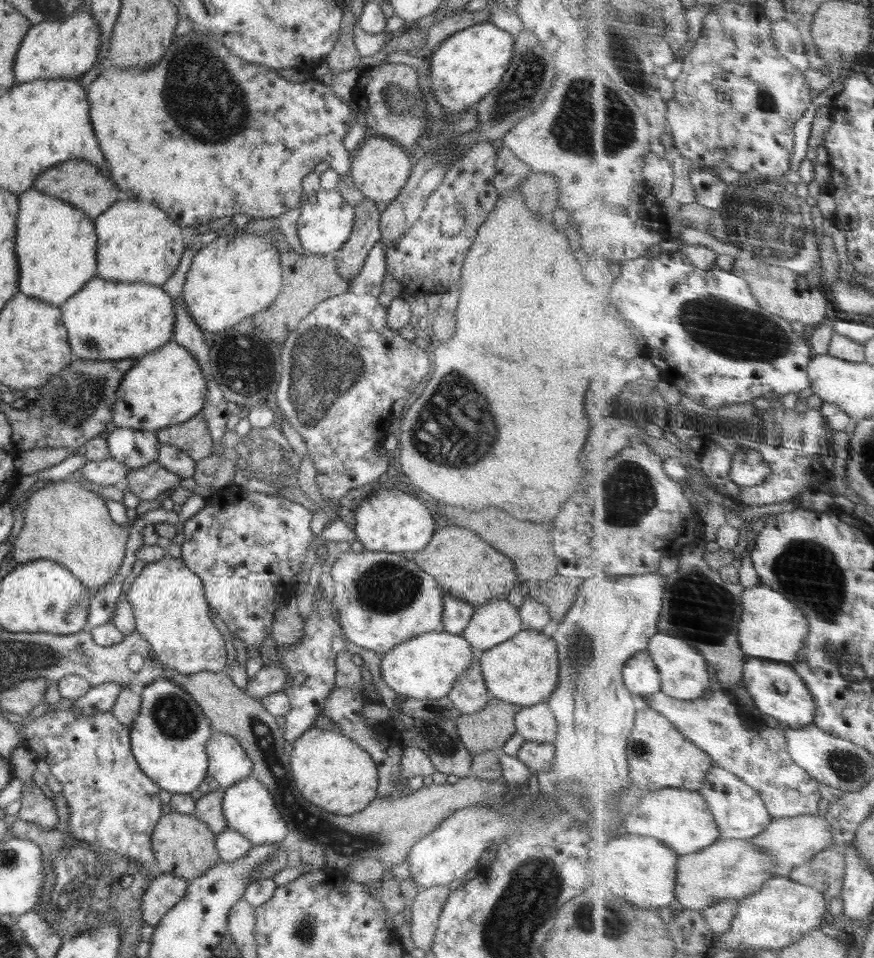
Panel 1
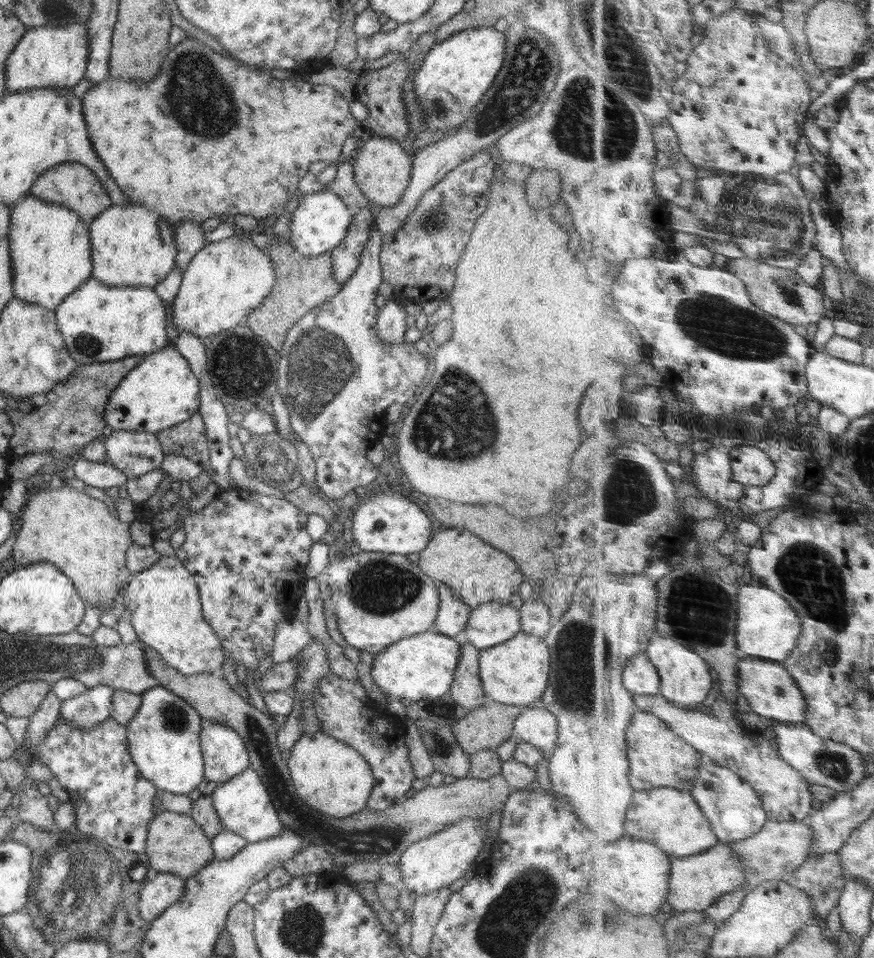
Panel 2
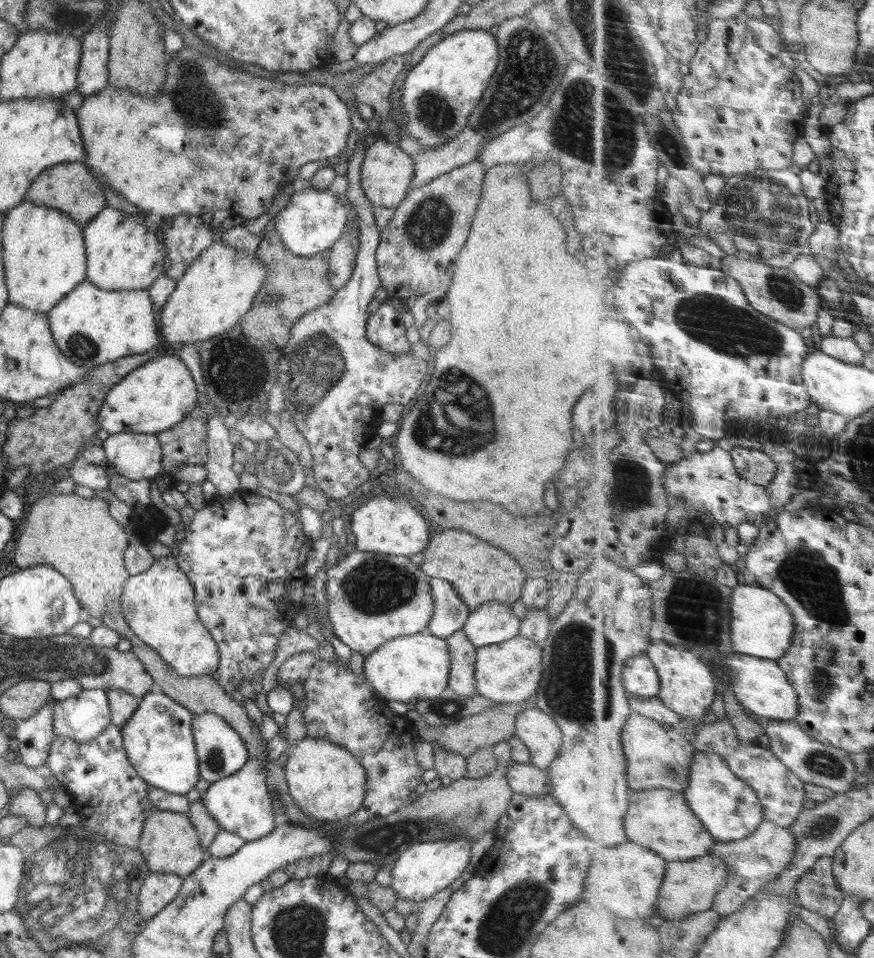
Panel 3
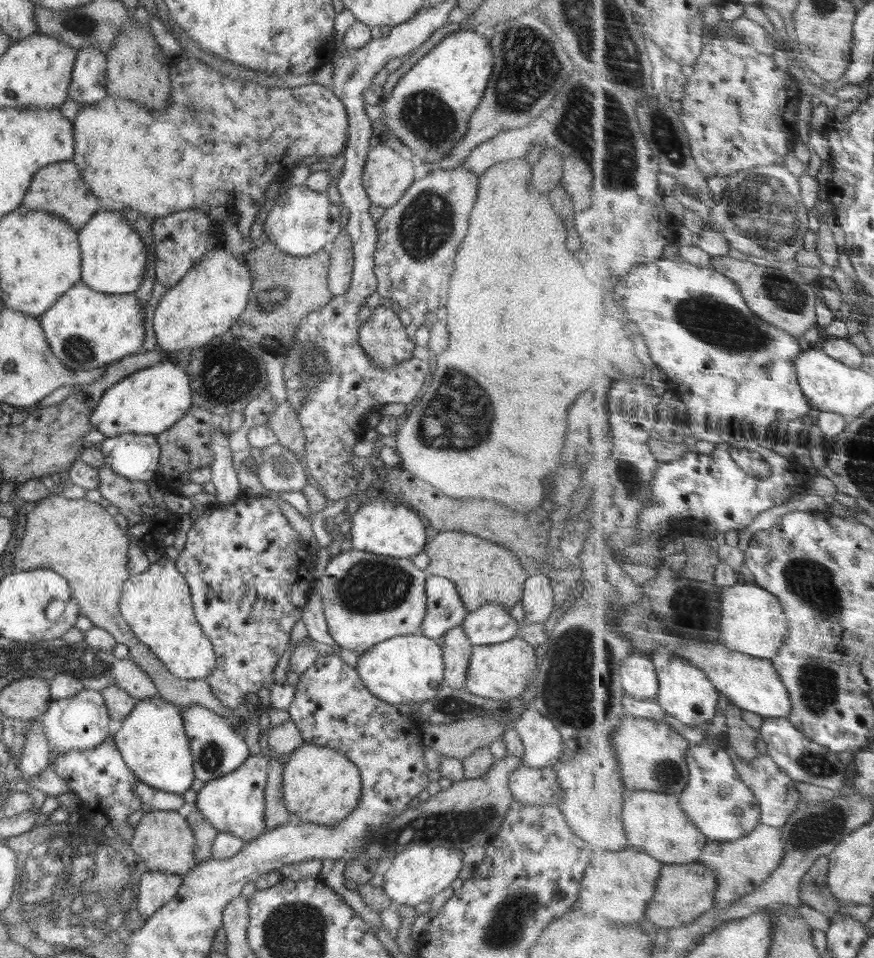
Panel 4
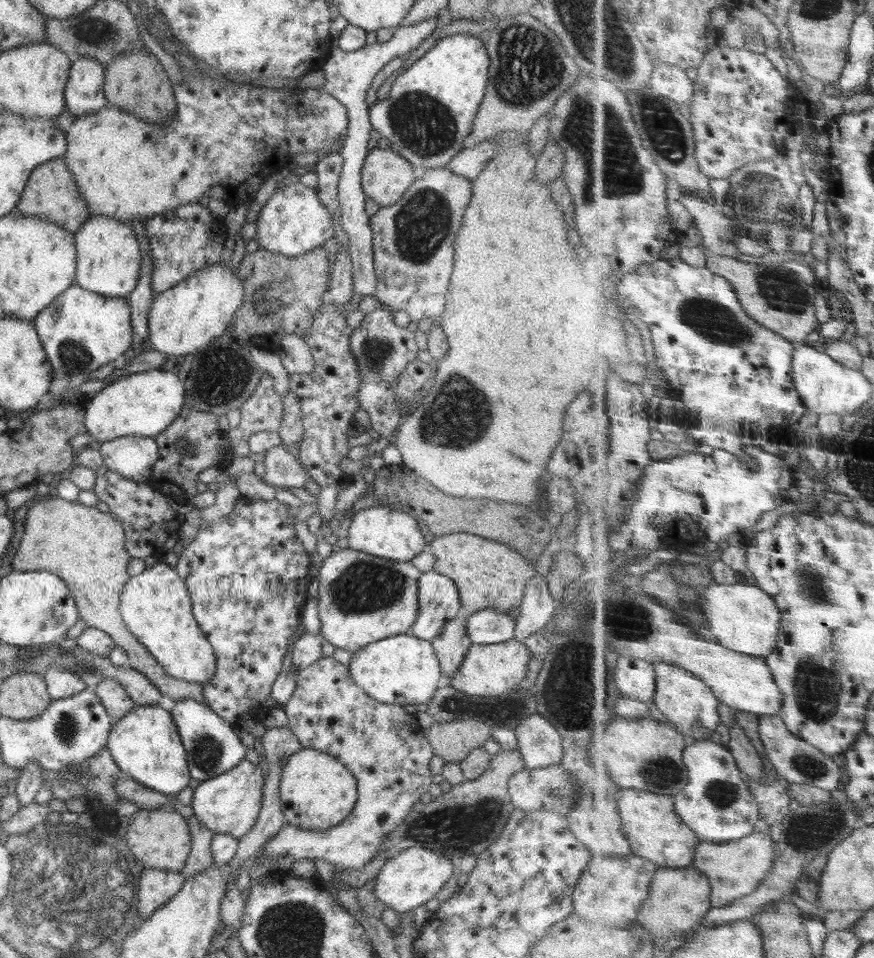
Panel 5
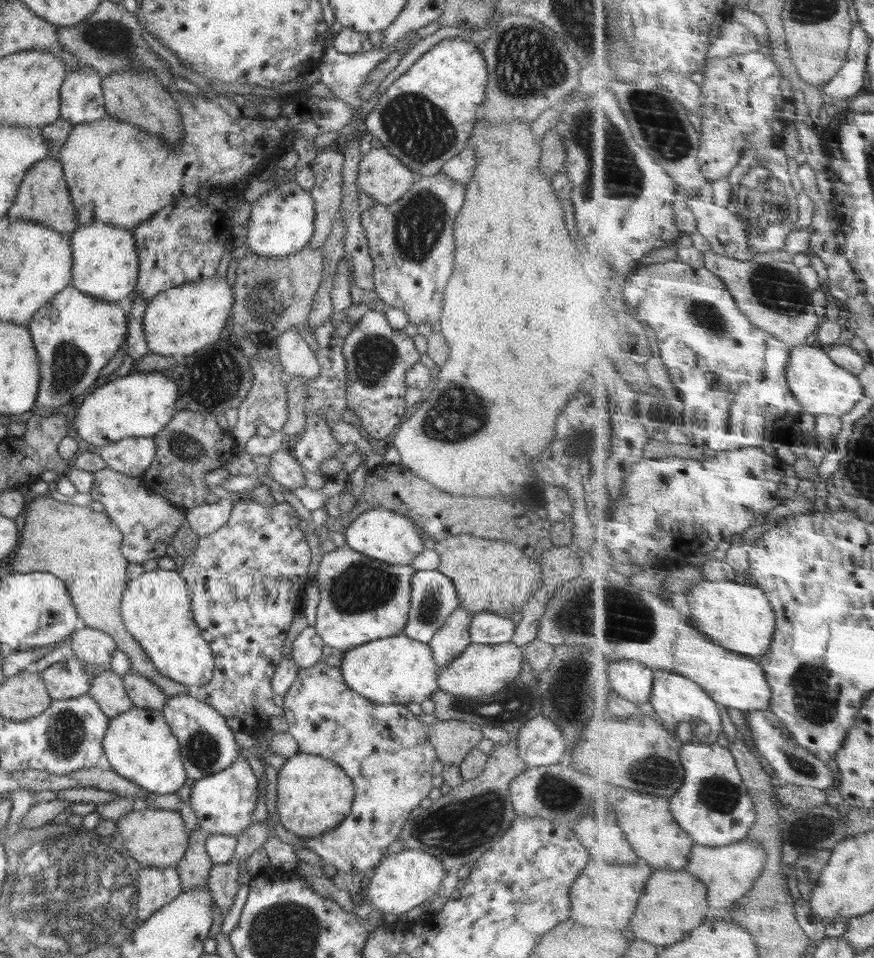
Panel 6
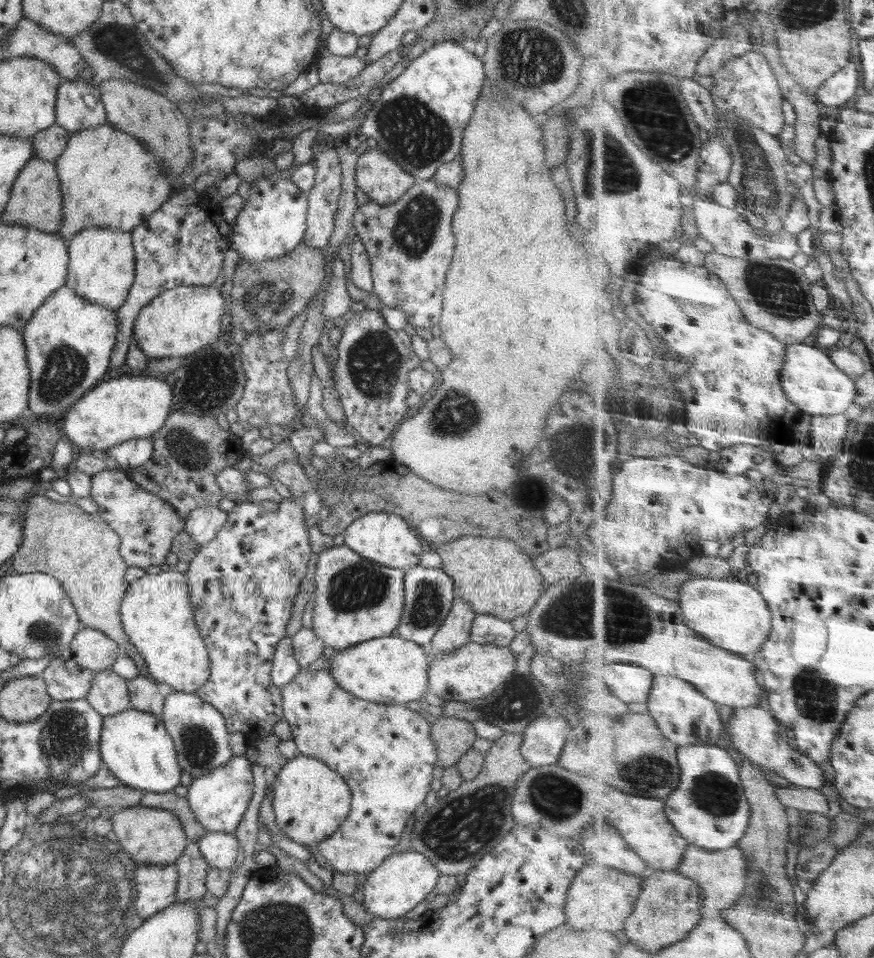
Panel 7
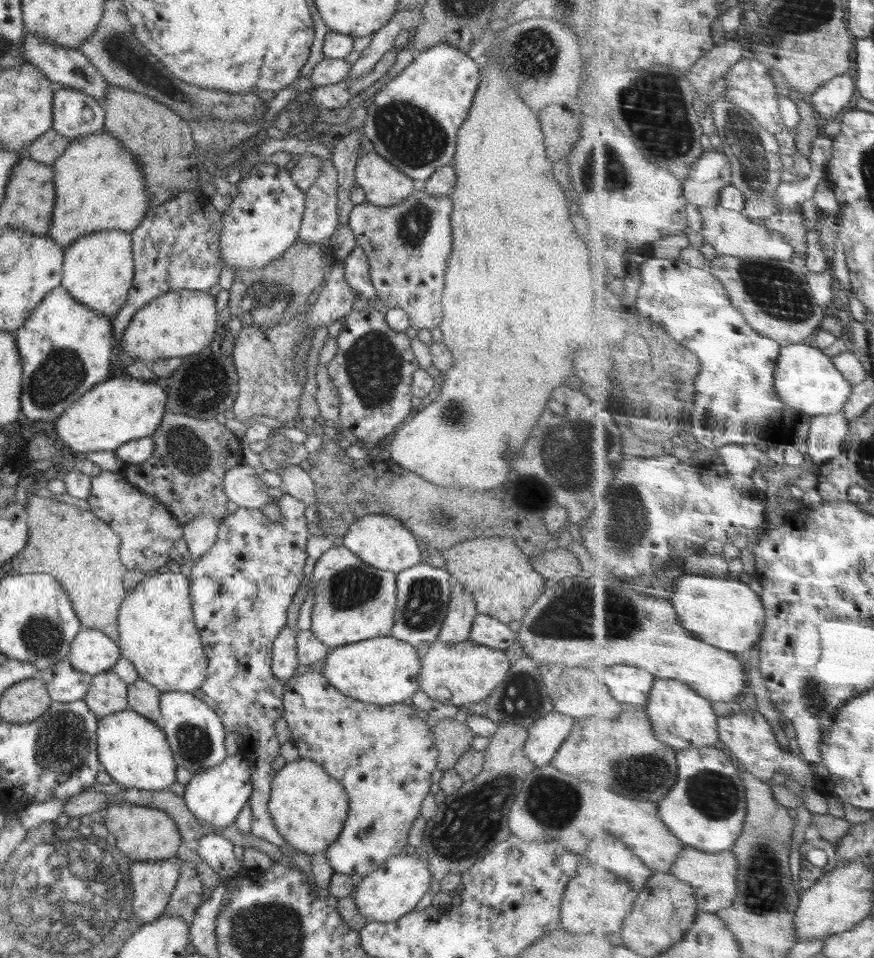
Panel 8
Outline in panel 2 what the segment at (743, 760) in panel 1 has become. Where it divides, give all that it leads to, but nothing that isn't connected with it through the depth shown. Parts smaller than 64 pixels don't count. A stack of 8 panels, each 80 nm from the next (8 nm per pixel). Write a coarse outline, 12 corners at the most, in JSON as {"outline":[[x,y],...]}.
{"outline":[[720,693],[710,713],[635,694],[708,759],[735,770],[772,820],[808,820],[810,782],[777,735],[746,731]]}

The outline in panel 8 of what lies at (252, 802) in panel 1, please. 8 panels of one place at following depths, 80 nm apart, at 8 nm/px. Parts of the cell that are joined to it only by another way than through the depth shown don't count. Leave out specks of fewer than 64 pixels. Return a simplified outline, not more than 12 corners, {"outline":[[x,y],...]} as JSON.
{"outline":[[239,752],[194,773],[183,799],[198,820],[235,822],[252,789]]}

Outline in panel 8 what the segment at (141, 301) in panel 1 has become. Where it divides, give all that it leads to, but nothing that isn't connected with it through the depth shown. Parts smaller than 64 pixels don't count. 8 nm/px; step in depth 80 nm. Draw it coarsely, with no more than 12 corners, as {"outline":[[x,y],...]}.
{"outline":[[62,286],[13,332],[26,426],[114,374],[112,320]]}

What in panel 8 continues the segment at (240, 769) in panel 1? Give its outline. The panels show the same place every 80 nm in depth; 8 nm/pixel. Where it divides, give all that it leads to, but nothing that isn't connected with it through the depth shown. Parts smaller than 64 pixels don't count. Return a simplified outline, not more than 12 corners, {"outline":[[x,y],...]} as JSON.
{"outline":[[193,693],[160,695],[176,766],[197,773],[226,757],[216,711]]}

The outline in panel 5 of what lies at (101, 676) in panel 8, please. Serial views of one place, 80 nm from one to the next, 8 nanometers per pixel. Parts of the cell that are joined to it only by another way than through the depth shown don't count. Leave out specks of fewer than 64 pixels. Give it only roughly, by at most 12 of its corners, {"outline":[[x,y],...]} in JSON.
{"outline":[[110,677],[93,691],[118,719],[138,705]]}

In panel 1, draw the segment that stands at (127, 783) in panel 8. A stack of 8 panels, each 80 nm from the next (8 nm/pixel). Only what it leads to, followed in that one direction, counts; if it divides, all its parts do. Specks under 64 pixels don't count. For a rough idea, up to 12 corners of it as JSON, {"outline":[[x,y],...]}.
{"outline":[[169,678],[139,689],[132,755],[161,789],[206,778],[209,719]]}

